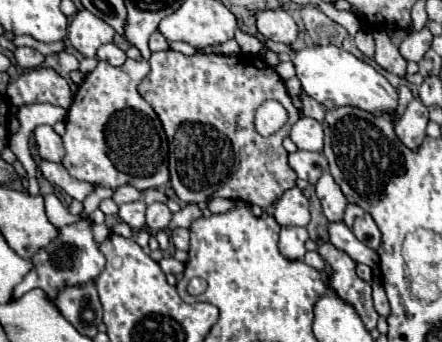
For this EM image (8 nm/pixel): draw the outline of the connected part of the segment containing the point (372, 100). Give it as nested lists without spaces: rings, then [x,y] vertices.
[[[332,45],[306,47],[296,52],[292,62],[296,68],[296,76],[302,84],[302,90],[320,104],[324,104],[328,110],[340,106],[356,106],[366,112],[390,112],[398,108],[398,94],[394,86],[370,64],[366,64],[364,60],[356,58],[346,50],[340,50]]]

